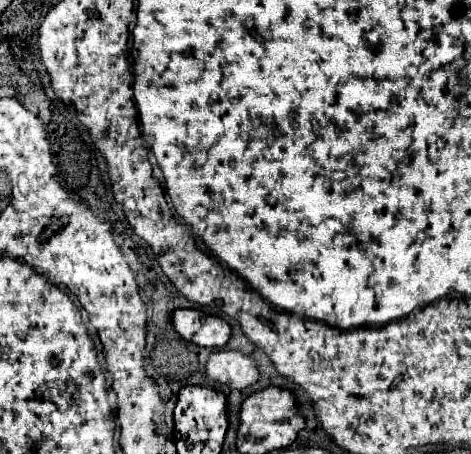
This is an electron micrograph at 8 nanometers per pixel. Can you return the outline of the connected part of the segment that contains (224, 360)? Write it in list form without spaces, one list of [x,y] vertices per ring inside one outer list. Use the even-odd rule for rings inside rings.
[[[215,351],[209,355],[205,365],[207,379],[229,385],[233,389],[245,389],[251,387],[259,379],[257,365],[251,357],[239,353],[239,351]]]

